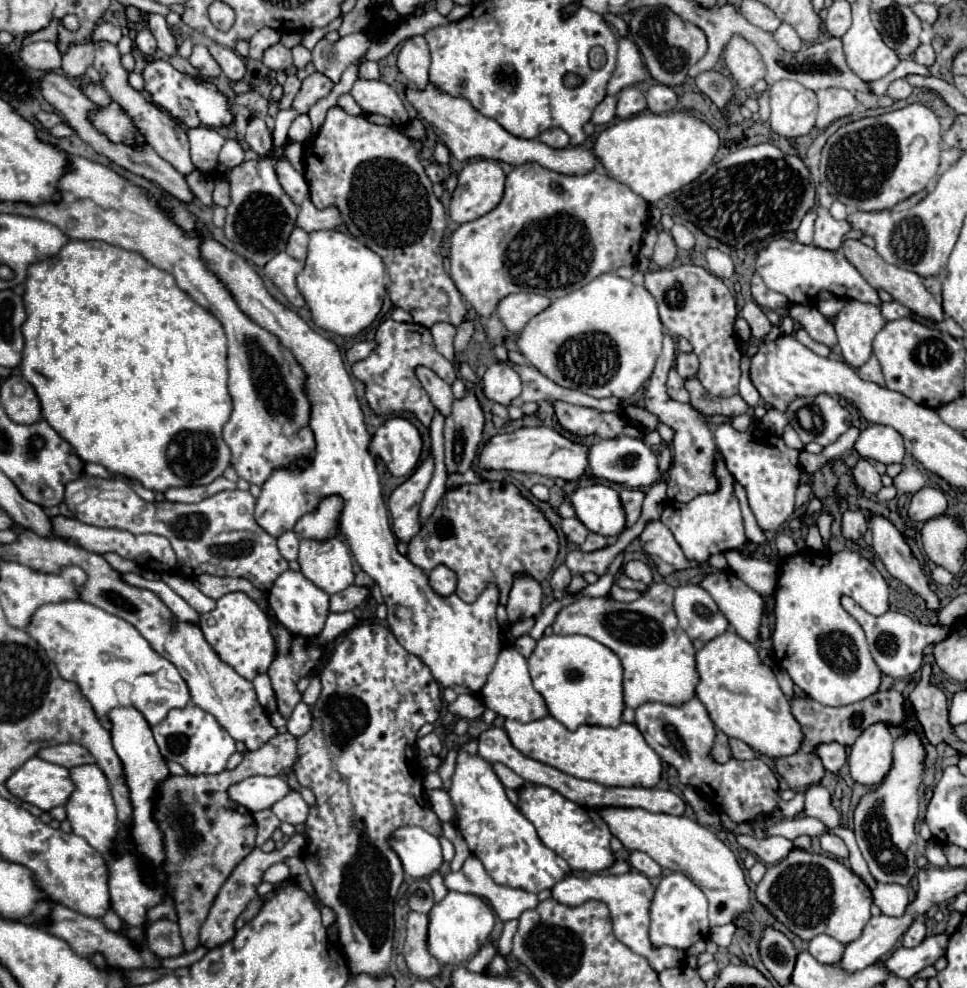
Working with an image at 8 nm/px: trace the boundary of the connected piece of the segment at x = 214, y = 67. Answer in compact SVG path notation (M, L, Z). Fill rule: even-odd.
M195 44L193 46L193 54L191 54L189 62L201 72L201 76L215 78L215 76L221 74L219 64L213 60L213 56L209 56L209 48L203 46L203 44Z

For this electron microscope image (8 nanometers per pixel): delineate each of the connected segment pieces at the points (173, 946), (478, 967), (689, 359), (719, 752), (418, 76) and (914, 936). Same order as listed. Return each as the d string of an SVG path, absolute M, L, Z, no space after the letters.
M159 920L153 922L147 928L147 938L145 938L147 948L157 956L157 958L173 958L181 956L185 952L181 944L181 934L175 922L171 920Z
M485 944L469 962L467 962L467 970L469 972L485 972L493 960L493 956L497 954L497 948L493 944Z
M679 352L679 354L677 354L675 370L679 372L679 376L683 376L683 378L693 378L693 376L697 374L697 368L699 368L699 358L697 358L693 352L689 352L689 354Z
M719 730L717 736L715 736L715 744L711 748L711 758L717 762L717 764L725 764L729 758L731 758L731 750L729 750L729 744L727 744L727 736Z
M413 36L403 42L397 54L397 68L401 76L417 90L425 90L429 84L429 48L423 36Z
M915 920L915 922L907 928L907 932L903 934L901 944L903 944L905 948L915 948L915 946L919 946L919 944L923 942L923 938L925 938L925 922Z

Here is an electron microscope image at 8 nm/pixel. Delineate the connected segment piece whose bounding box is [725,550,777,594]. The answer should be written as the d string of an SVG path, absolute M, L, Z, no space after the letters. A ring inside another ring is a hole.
M737 550L725 552L725 558L731 570L755 592L759 594L773 594L777 586L777 566L769 564L767 560L757 558L743 558Z

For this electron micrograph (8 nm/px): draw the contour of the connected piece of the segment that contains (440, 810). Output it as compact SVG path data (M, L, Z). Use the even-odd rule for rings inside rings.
M427 790L427 800L433 812L439 816L441 822L449 822L455 818L455 808L445 790Z

